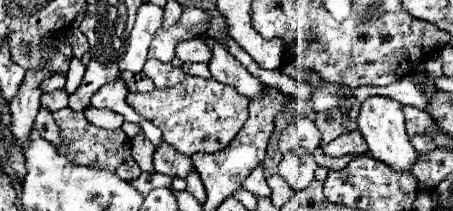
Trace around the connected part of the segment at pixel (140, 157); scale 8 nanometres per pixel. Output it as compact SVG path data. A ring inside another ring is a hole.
M141 132L137 136L131 138L131 154L133 154L133 160L139 164L141 170L147 170L147 172L153 172L153 152L155 152L155 146L147 140L147 136Z

